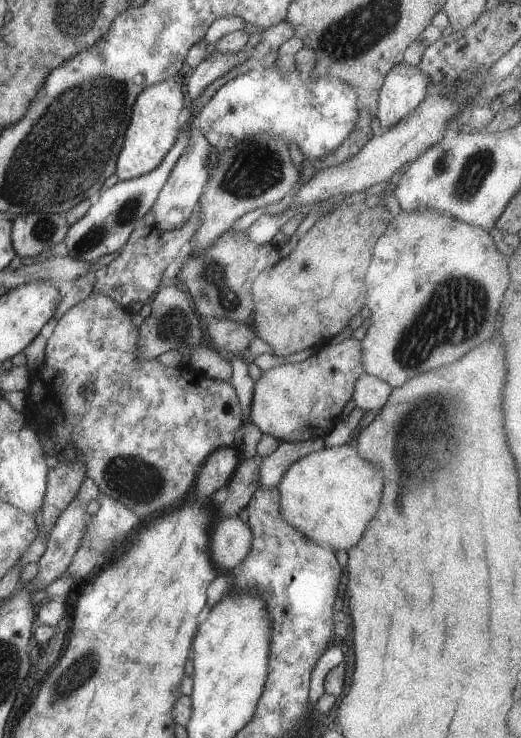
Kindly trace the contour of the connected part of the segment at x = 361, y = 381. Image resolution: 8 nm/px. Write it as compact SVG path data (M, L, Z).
M364 373L354 384L354 404L368 414L377 413L386 404L392 389L387 382Z

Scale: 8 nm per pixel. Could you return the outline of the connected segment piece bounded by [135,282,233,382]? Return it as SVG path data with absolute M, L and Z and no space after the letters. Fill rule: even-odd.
M177 282L172 286L164 286L158 295L154 295L151 304L151 314L143 320L138 328L139 340L137 343L136 360L156 359L167 351L177 349L184 350L187 358L187 365L202 373L206 377L220 381L230 381L232 368L230 362L227 362L220 356L216 350L210 350L204 346L204 337L200 327L200 317L192 310L190 306L189 294L182 292L181 285Z

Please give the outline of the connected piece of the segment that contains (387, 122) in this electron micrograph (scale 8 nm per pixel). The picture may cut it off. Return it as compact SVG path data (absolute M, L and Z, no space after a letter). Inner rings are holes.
M404 62L386 76L377 103L378 122L382 125L383 130L393 128L423 104L427 98L426 88L429 81L428 76L423 74L418 66L411 67Z

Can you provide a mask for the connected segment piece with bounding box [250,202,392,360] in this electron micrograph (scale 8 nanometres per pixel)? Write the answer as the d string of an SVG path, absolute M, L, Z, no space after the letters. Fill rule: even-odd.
M361 202L339 204L327 215L321 217L302 238L295 238L283 252L281 260L262 270L251 287L253 316L250 324L257 336L270 345L270 352L285 360L293 353L329 342L349 326L353 316L362 311L366 300L364 276L373 256L372 249L392 220L382 203L375 206Z

